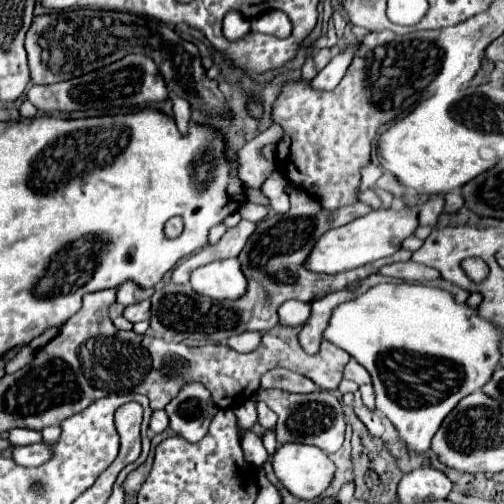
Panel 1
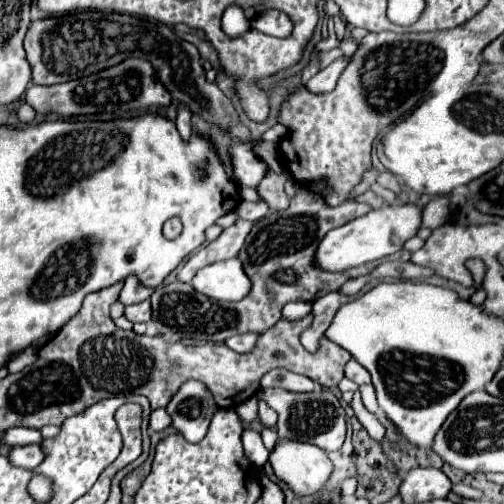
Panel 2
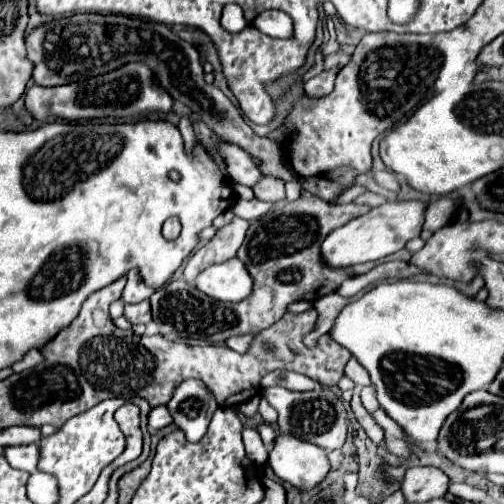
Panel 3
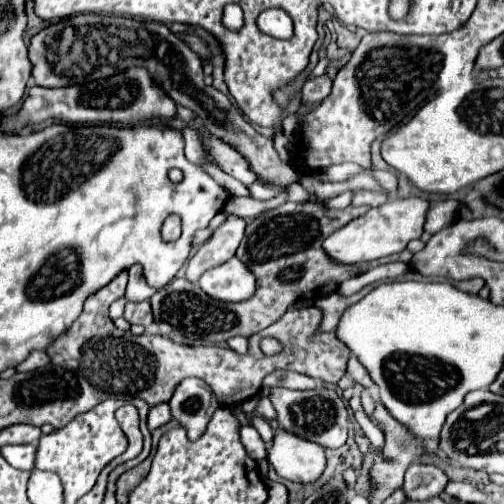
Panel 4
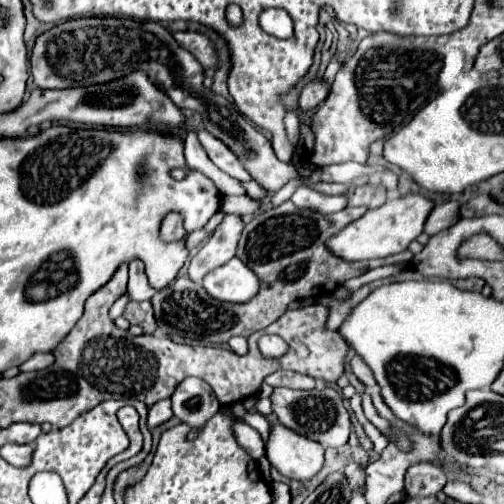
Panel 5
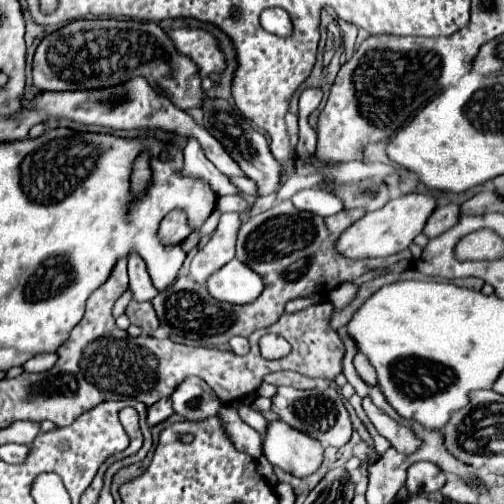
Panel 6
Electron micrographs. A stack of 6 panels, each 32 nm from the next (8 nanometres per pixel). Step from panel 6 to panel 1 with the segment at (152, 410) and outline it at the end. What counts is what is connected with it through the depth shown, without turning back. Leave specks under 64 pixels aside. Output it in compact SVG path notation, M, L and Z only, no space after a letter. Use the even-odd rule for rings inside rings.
M156 410L152 412L152 420L150 420L150 434L160 434L168 428L168 414L164 410Z

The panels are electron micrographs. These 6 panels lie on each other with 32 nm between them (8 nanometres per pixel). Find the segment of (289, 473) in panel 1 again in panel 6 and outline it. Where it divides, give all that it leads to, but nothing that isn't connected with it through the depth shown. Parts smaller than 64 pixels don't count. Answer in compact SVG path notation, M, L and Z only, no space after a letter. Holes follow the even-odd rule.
M272 420L262 438L262 452L272 466L304 478L320 468L324 448L308 434L296 432L282 420Z

